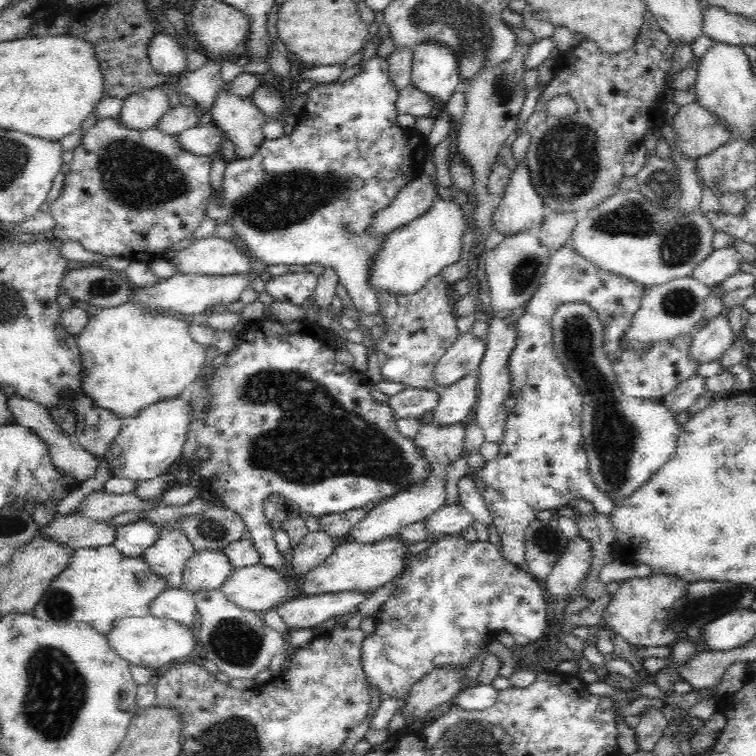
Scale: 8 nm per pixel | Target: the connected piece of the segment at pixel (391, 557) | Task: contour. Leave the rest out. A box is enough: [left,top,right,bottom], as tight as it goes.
[301,535,406,597]

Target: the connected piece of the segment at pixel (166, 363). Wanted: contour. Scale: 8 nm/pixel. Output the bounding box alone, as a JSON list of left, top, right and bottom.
[77,300,207,419]

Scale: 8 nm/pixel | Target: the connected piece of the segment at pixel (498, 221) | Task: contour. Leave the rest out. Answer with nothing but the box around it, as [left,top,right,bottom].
[493,162,547,237]

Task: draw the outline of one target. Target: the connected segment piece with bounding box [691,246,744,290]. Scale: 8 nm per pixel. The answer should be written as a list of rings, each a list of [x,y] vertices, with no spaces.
[[[733,246],[716,249],[692,270],[691,278],[702,282],[712,290],[713,286],[724,282],[726,278],[730,278],[732,274],[740,271],[740,263],[742,262],[744,259]]]

